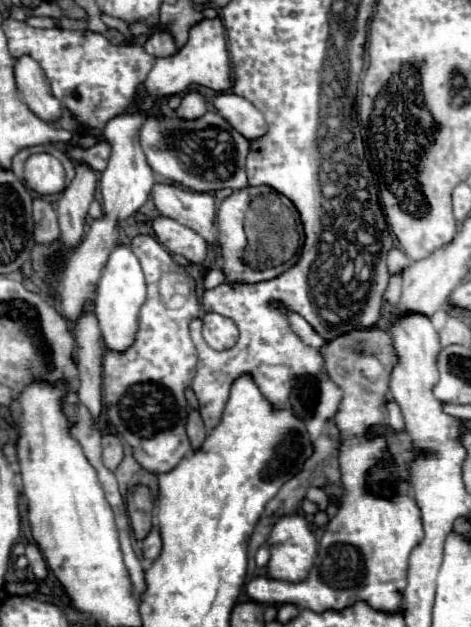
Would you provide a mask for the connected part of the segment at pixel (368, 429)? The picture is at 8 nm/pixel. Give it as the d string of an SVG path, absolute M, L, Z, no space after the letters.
M271 301L279 311L285 311L291 329L303 343L321 351L329 379L343 389L341 403L333 415L333 423L341 433L339 469L341 469L341 503L339 513L329 521L321 541L319 557L307 579L287 583L273 577L255 577L245 585L249 599L257 603L293 603L299 609L327 611L349 607L363 599L381 611L403 609L403 589L407 583L407 559L411 549L421 541L423 525L417 501L409 497L409 483L395 481L389 499L373 493L367 485L367 475L381 461L393 463L387 439L383 433L373 433L373 427L385 425L383 405L389 401L389 377L399 357L393 349L393 339L387 327L353 329L331 341L325 341L311 323L297 311L285 309L281 301Z

